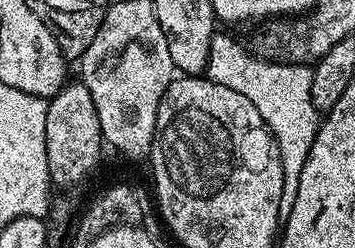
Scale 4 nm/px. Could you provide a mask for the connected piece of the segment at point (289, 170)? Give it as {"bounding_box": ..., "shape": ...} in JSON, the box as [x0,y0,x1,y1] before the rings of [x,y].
{"bounding_box":[205,30,320,210],"shape":[[[222,30],[215,31],[211,40],[211,56],[207,62],[205,75],[212,82],[223,84],[244,94],[244,98],[248,98],[248,102],[252,102],[252,106],[256,106],[256,110],[260,110],[260,118],[264,118],[274,140],[278,143],[278,149],[282,152],[282,165],[284,166],[282,207],[288,210],[296,203],[296,190],[300,186],[300,170],[304,170],[304,162],[308,162],[308,154],[312,150],[312,142],[316,138],[320,123],[318,107],[312,102],[314,70],[310,64],[279,64],[276,60],[263,60],[253,51],[250,52],[245,52],[232,37],[225,36]]]}

